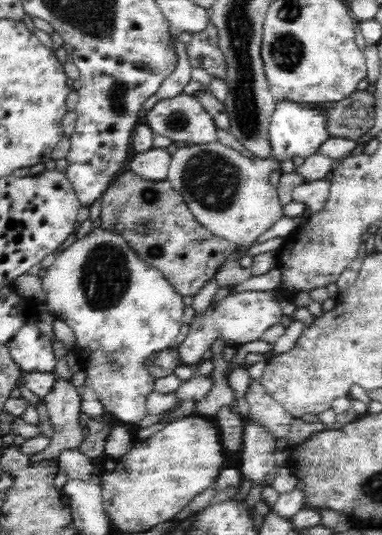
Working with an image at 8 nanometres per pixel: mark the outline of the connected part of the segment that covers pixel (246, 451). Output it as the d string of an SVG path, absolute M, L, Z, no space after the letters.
M243 423L244 433L242 436L241 456L237 467L240 469L240 473L243 478L251 481L251 486L265 486L264 478L275 468L278 464L274 457L276 450L275 441L273 441L273 435L269 431L265 431L263 427L259 427L257 423Z

